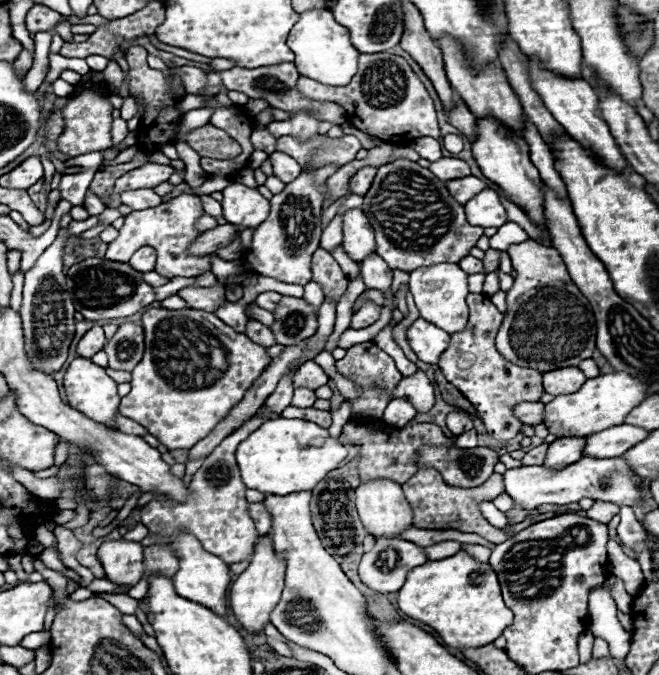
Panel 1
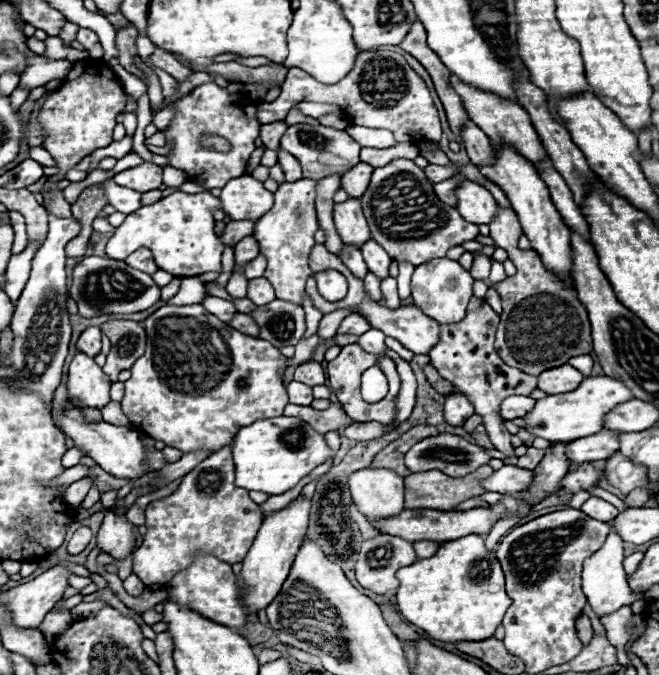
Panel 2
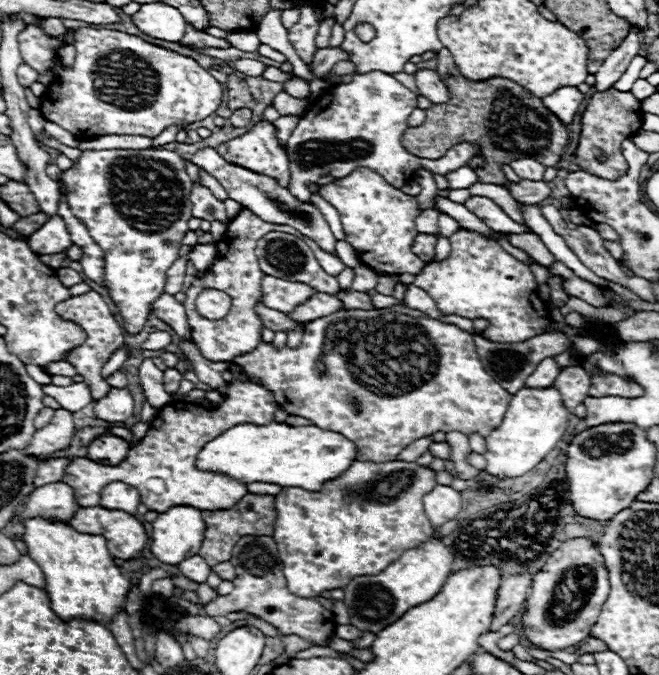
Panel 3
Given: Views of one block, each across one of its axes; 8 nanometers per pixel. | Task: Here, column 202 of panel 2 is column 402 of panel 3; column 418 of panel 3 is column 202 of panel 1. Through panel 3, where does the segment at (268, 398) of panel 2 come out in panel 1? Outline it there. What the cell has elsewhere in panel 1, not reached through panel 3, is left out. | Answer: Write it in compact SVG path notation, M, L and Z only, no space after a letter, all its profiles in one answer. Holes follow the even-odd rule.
M152 308L148 312L142 314L142 328L144 328L144 358L140 360L140 364L132 370L132 392L128 396L122 398L122 404L120 404L120 414L142 424L152 436L156 436L168 450L190 450L196 442L200 442L202 438L206 438L210 434L210 430L222 420L226 418L226 414L230 412L230 408L234 408L234 404L238 404L238 400L242 400L244 392L254 384L254 380L262 374L262 370L268 366L270 358L266 356L266 348L254 344L246 334L240 334L236 330L232 330L228 324L224 324L220 318L216 318L216 314L210 314L210 312L202 312L202 310L192 310L192 308L186 308L186 310L164 310L164 308Z

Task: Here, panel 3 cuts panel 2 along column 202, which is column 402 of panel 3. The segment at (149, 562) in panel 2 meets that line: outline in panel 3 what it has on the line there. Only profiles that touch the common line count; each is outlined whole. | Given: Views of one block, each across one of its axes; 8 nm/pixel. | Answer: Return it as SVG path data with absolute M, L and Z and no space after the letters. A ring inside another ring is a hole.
M356 462L344 476L330 480L318 492L302 488L286 488L276 496L276 528L274 540L284 564L284 576L288 590L296 596L314 598L324 590L346 588L356 576L382 572L388 564L398 560L404 550L418 548L432 534L434 526L424 514L424 496L436 486L436 470L420 466L418 462Z

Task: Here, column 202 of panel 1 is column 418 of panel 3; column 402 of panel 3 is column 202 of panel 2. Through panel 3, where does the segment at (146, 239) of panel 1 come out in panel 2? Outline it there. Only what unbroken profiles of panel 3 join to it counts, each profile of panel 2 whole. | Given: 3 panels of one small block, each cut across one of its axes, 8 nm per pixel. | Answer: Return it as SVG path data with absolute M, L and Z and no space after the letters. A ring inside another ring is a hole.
M174 192L154 204L142 206L136 212L128 214L126 220L116 228L114 236L108 240L106 254L114 260L126 260L134 250L150 248L158 268L178 278L198 276L204 272L220 272L220 256L224 246L214 232L212 218L212 210L220 208L220 198L214 198L210 192Z

